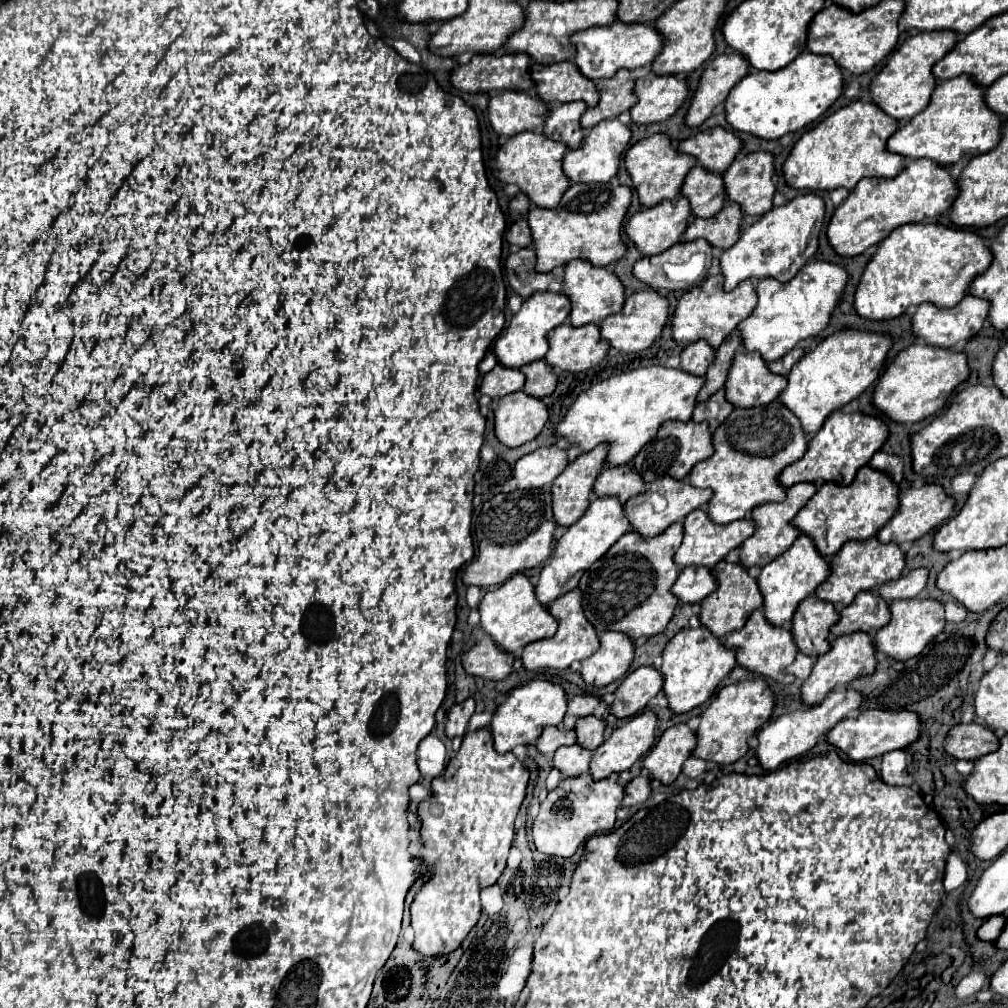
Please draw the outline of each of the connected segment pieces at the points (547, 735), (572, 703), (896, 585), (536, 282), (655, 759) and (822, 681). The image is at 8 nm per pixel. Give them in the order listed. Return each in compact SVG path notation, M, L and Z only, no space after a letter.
M545 727L541 737L537 739L537 751L551 757L561 745L573 745L575 743L575 733L565 731L561 727Z
M575 695L573 699L567 701L567 713L565 713L565 719L563 719L563 727L573 729L575 721L579 717L591 715L597 705L599 705L599 701L595 697L591 697L591 695Z
M913 569L907 575L899 577L897 581L889 581L877 587L877 593L887 601L895 601L895 599L913 599L917 597L925 585L927 585L927 569Z
M533 247L519 249L517 253L511 253L505 259L505 273L509 287L523 299L527 299L535 291L547 291L549 287L551 273L537 273L533 265L535 265Z
M675 725L669 727L655 747L649 749L649 753L643 757L641 767L649 773L651 779L659 781L661 785L671 785L679 773L681 765L691 757L691 751L695 747L695 733L687 725Z
M865 633L841 635L831 643L831 649L825 655L817 657L811 675L801 685L801 701L805 705L819 703L837 685L849 685L853 679L873 673L875 665L877 665L875 663L875 649L873 649L873 639L869 635L865 635Z

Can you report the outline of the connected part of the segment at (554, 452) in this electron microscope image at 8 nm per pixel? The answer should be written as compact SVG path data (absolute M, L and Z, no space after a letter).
M543 447L521 457L513 469L517 489L541 489L549 487L555 477L567 467L567 451L557 447Z

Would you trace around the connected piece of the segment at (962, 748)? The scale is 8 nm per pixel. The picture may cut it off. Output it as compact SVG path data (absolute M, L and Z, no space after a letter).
M973 721L969 725L959 723L951 727L951 731L947 733L945 751L955 759L975 761L977 757L995 751L997 745L999 745L999 739L995 737L995 733L989 733L985 725Z

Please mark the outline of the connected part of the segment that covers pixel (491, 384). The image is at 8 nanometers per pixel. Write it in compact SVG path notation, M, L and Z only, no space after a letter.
M495 365L493 371L489 371L481 385L479 385L479 393L487 395L491 399L499 399L503 395L521 391L521 385L525 383L525 377L521 377L519 369L505 369L501 365Z

